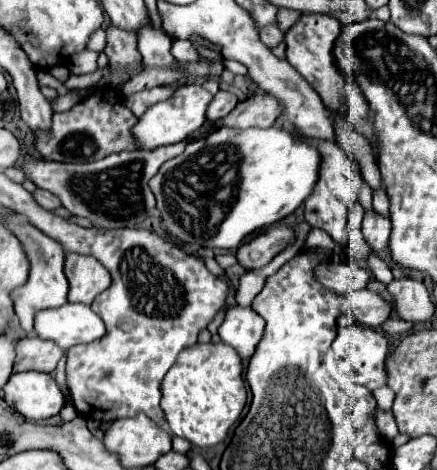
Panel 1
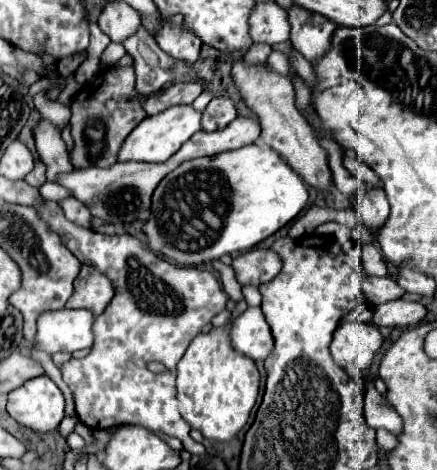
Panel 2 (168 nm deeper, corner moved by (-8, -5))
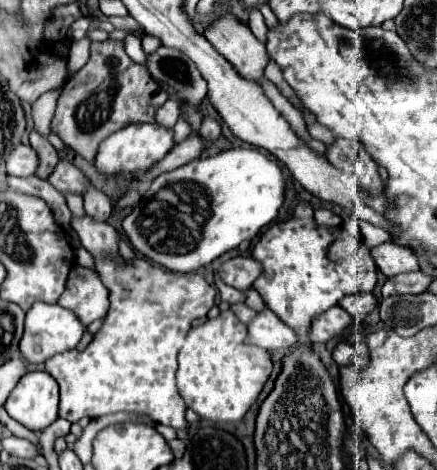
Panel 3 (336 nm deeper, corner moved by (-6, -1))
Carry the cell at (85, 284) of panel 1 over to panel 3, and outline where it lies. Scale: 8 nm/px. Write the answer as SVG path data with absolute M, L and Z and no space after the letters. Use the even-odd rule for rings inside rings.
M74 265L70 269L70 279L66 281L66 291L60 295L58 305L78 315L80 323L88 327L92 321L106 315L108 291L94 271Z

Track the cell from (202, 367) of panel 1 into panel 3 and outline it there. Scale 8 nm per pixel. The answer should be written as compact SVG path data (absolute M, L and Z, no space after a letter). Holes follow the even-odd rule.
M222 311L218 317L188 331L186 341L178 353L178 389L186 401L186 407L194 409L200 417L212 421L240 421L244 413L254 405L260 391L264 389L268 375L272 373L270 351L246 343L246 325L232 313Z

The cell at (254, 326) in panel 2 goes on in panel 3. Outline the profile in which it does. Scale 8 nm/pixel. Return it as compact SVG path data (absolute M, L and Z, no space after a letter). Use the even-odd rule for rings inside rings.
M264 309L248 325L248 343L262 349L290 349L298 345L298 335L292 327L282 323L270 309Z

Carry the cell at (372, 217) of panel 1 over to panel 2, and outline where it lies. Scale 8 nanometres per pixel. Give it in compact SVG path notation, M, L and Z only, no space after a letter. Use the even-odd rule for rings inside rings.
M368 191L368 195L362 199L356 211L360 213L362 223L368 225L368 229L378 231L378 227L384 227L390 211L384 191Z

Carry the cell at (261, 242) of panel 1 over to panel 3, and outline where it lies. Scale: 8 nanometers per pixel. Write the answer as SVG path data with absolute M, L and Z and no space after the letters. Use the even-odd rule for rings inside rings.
M234 257L230 261L224 261L218 269L220 279L240 291L246 291L252 287L252 283L260 277L262 265L254 257Z

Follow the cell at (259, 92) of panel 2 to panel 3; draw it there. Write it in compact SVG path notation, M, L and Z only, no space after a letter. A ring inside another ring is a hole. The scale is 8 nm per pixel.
M222 15L204 29L204 37L238 69L242 77L250 81L264 77L264 67L268 63L266 47L238 17Z

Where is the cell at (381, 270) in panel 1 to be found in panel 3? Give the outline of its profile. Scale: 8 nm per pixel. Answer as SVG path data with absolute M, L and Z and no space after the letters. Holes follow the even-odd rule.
M360 221L360 227L362 227L362 239L364 239L366 247L374 247L376 241L382 243L382 241L390 239L390 235L384 229L380 229L380 227L376 227L376 225L368 223L368 221Z

